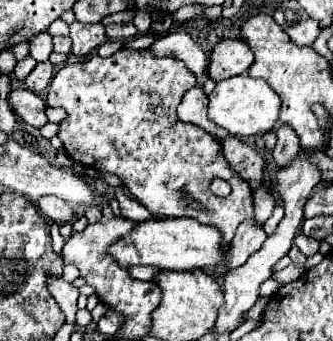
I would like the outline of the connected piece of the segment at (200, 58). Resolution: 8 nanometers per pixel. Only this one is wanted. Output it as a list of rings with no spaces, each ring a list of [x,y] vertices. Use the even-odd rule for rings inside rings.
[[[174,31],[168,33],[166,37],[158,39],[152,47],[152,53],[156,55],[176,55],[180,61],[184,61],[184,65],[188,65],[188,69],[202,79],[206,73],[206,55],[204,51],[192,41],[192,37],[186,31]]]

